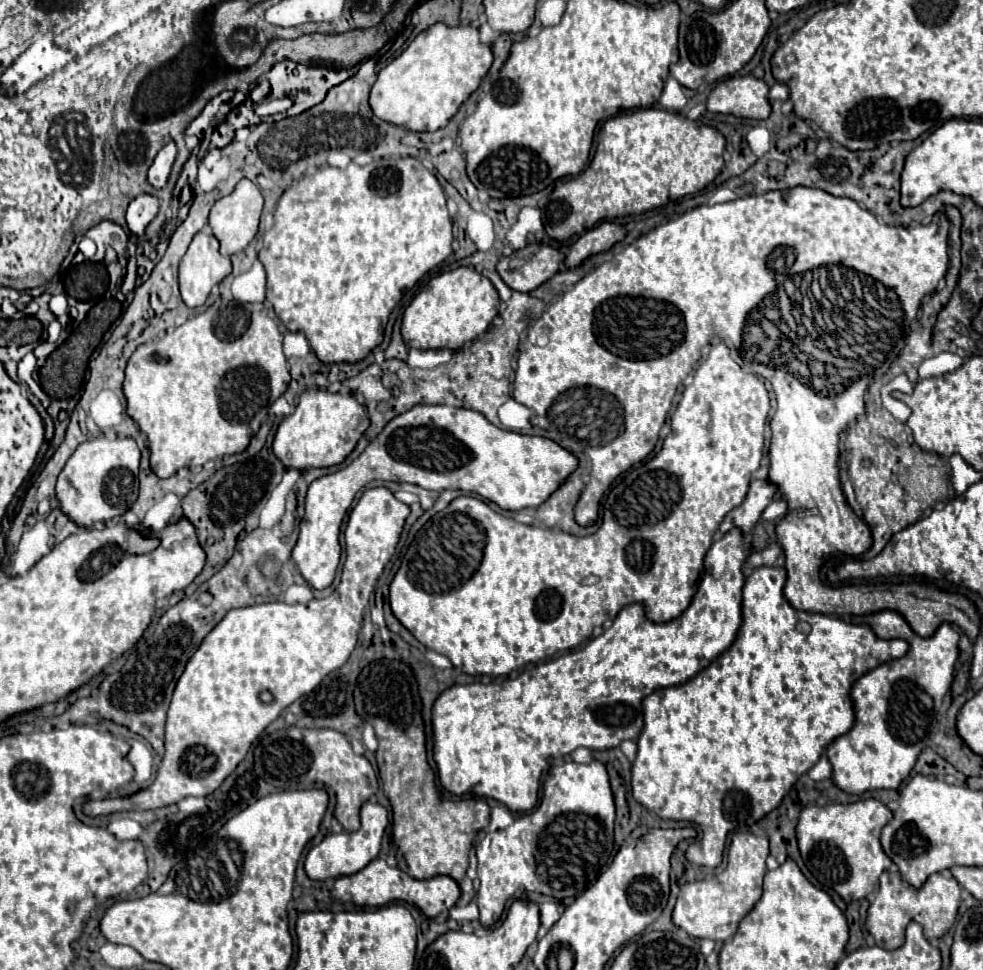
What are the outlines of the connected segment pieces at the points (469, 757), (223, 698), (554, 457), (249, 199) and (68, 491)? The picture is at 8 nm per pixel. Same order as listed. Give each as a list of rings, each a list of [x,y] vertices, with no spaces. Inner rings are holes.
[[[731,529],[729,533],[723,535],[723,539],[715,541],[711,545],[711,549],[705,555],[705,563],[703,563],[703,575],[699,579],[697,591],[693,595],[691,605],[673,621],[667,623],[651,623],[645,613],[643,607],[639,603],[627,605],[619,611],[619,615],[613,619],[611,627],[603,629],[603,633],[595,639],[591,639],[587,643],[587,647],[577,649],[577,651],[569,651],[553,661],[541,663],[537,665],[537,675],[525,671],[519,677],[515,677],[513,681],[509,681],[509,687],[501,687],[497,683],[471,683],[471,685],[453,685],[449,689],[445,689],[433,703],[433,713],[431,713],[431,725],[433,725],[433,759],[437,763],[437,773],[439,773],[439,781],[443,785],[443,789],[447,789],[453,795],[465,795],[465,793],[473,793],[473,795],[481,795],[481,797],[493,797],[499,803],[507,805],[511,811],[529,811],[536,807],[538,803],[538,793],[541,785],[541,773],[549,767],[551,759],[559,759],[565,757],[569,753],[573,753],[577,747],[587,747],[587,749],[611,749],[617,747],[621,741],[625,739],[637,739],[641,729],[643,729],[643,711],[641,711],[641,701],[643,697],[651,695],[655,689],[663,689],[663,687],[673,687],[673,685],[681,685],[683,681],[691,679],[695,673],[699,673],[701,669],[705,669],[715,657],[719,657],[719,653],[723,653],[723,649],[727,649],[727,645],[731,645],[731,641],[735,641],[735,633],[739,631],[739,621],[741,621],[741,589],[743,589],[743,573],[741,567],[745,563],[747,553],[743,551],[743,537],[739,537],[739,533],[735,533],[735,529]]]
[[[385,487],[367,489],[347,519],[347,527],[343,533],[347,557],[343,563],[341,583],[334,595],[328,599],[313,599],[309,603],[297,603],[297,605],[275,601],[275,603],[251,605],[243,609],[231,609],[221,619],[221,623],[217,623],[215,629],[203,639],[201,647],[193,653],[183,675],[177,681],[167,711],[165,755],[153,785],[121,799],[85,801],[83,813],[89,817],[97,817],[115,811],[159,809],[165,805],[179,803],[185,797],[207,797],[209,793],[213,793],[243,761],[251,743],[265,731],[269,723],[273,723],[281,715],[285,707],[289,707],[295,699],[311,693],[323,681],[323,677],[327,677],[331,671],[345,665],[345,661],[349,659],[357,643],[357,633],[363,621],[363,611],[369,601],[369,595],[395,551],[407,515],[409,515],[409,507],[397,501],[389,489]],[[261,691],[271,691],[273,701],[263,703],[259,699]]]
[[[415,405],[391,419],[347,467],[315,479],[305,497],[305,515],[291,559],[313,589],[327,589],[341,557],[339,527],[353,495],[369,481],[403,481],[423,489],[473,491],[505,511],[539,507],[577,469],[577,457],[545,437],[521,435],[491,425],[481,413],[451,405]]]
[[[241,179],[237,183],[237,187],[233,189],[233,193],[221,197],[209,215],[209,225],[213,229],[213,235],[219,239],[221,243],[221,253],[223,255],[233,255],[233,253],[241,253],[245,251],[245,247],[253,241],[253,237],[257,235],[257,227],[259,227],[259,217],[261,217],[261,209],[263,209],[263,195],[259,191],[259,187],[255,183],[251,183],[249,179]]]
[[[95,437],[81,443],[57,481],[57,499],[67,517],[77,525],[91,527],[99,521],[117,521],[137,499],[139,447],[131,437]]]

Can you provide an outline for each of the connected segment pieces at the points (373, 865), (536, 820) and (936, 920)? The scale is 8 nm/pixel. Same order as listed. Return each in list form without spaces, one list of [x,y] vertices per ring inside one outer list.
[[[373,859],[365,869],[355,875],[339,877],[333,895],[341,901],[355,901],[357,905],[387,905],[397,901],[397,889],[407,877],[399,867],[389,867],[383,859]]]
[[[593,760],[587,765],[569,761],[551,767],[539,807],[517,817],[507,829],[483,834],[476,848],[481,925],[493,927],[501,919],[507,899],[517,889],[565,899],[577,897],[591,887],[613,853],[613,819],[613,793],[601,761]]]
[[[887,871],[881,875],[881,885],[875,895],[875,901],[871,903],[867,911],[867,929],[875,937],[875,943],[883,949],[897,949],[905,941],[905,927],[909,921],[917,921],[923,925],[925,937],[939,939],[943,937],[955,923],[957,911],[961,903],[961,889],[959,883],[953,877],[933,873],[931,879],[923,883],[921,889],[915,889],[907,881],[901,879],[901,875],[889,875]]]

